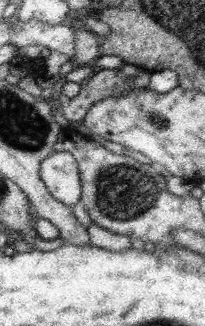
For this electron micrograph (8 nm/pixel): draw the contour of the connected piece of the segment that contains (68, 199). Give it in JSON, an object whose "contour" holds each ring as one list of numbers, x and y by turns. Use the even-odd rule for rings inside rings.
{"contour":[[55,151,40,162,40,177,50,194,67,206,74,207,81,198,81,178,72,153]]}

